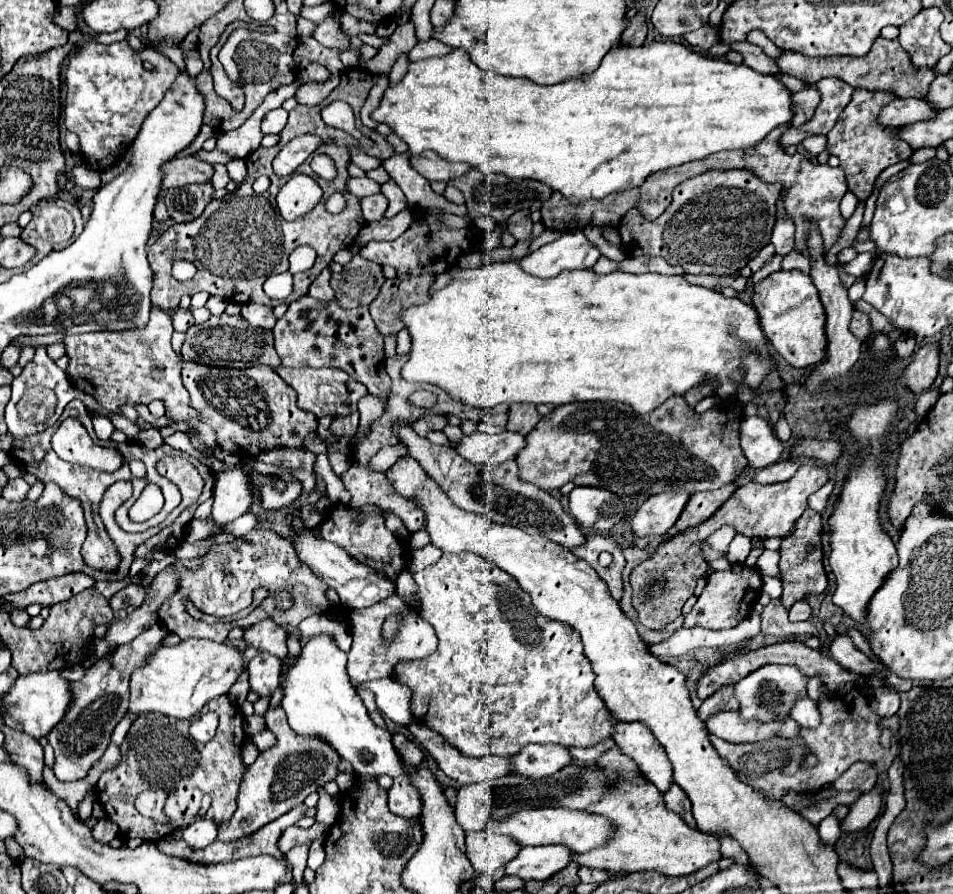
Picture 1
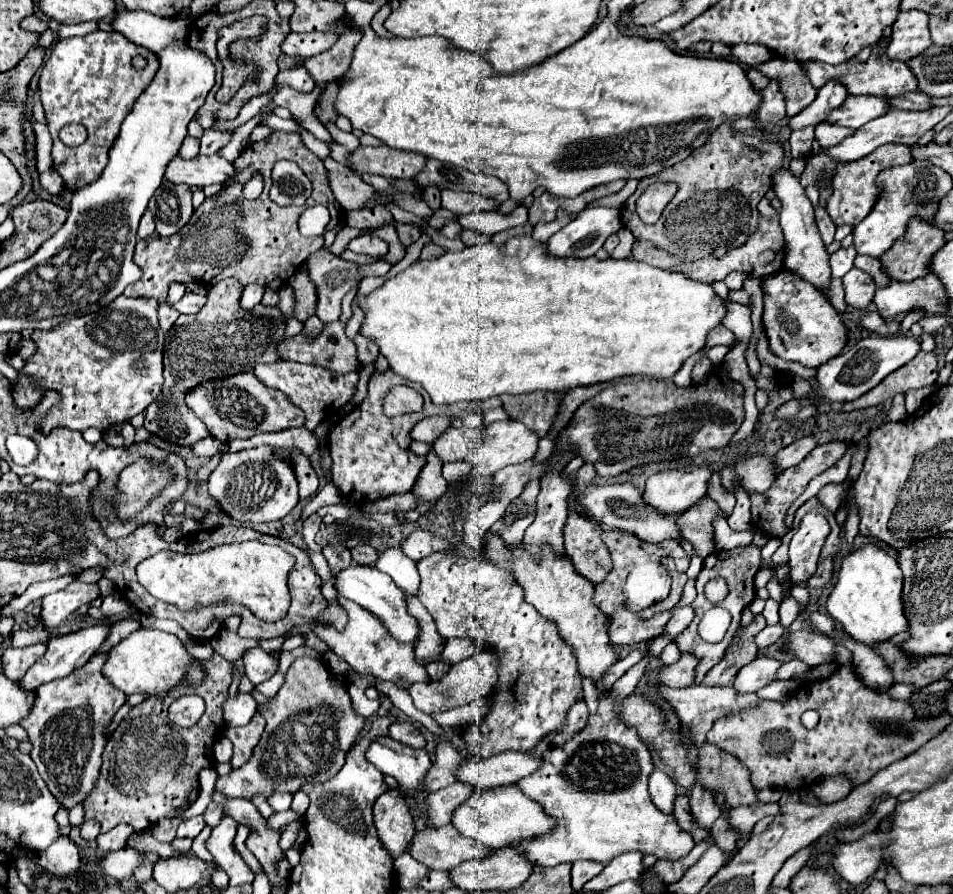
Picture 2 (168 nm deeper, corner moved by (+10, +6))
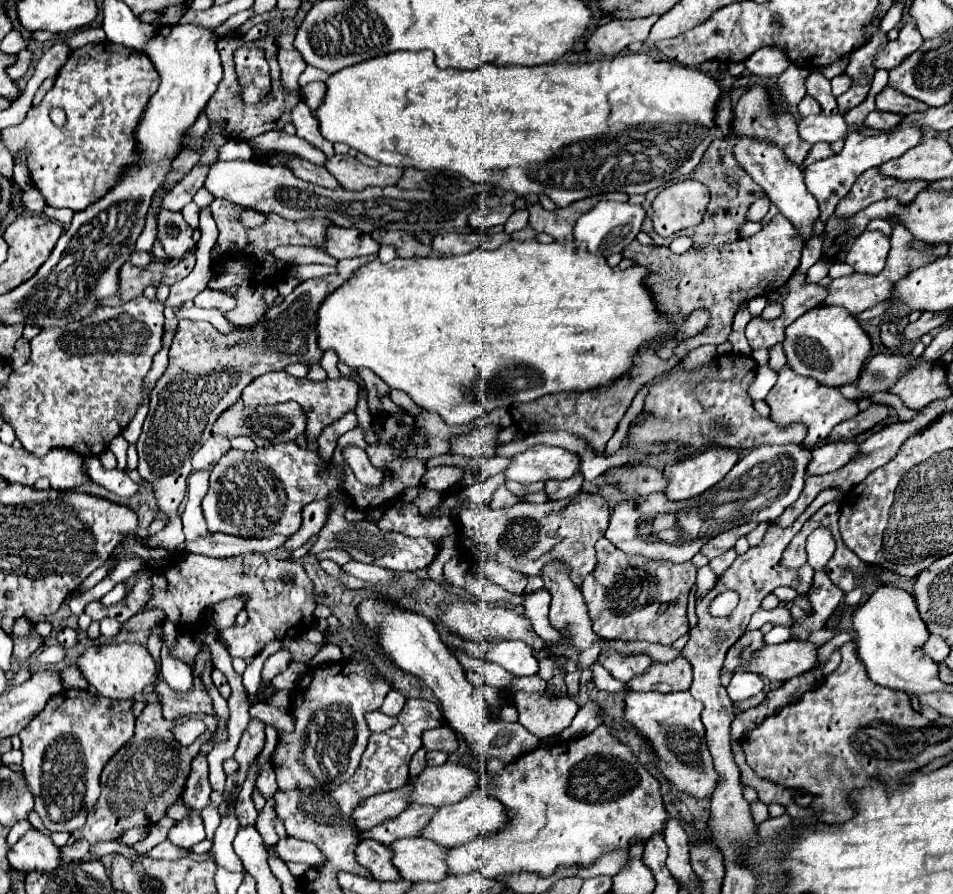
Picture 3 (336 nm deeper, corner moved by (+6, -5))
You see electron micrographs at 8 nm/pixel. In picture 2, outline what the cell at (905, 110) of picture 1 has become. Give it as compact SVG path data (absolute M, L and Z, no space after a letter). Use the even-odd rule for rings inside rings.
M848 95L844 105L834 109L832 113L826 115L824 121L832 125L842 125L850 129L860 129L864 123L880 117L884 111L884 101L882 97L864 97L864 95Z

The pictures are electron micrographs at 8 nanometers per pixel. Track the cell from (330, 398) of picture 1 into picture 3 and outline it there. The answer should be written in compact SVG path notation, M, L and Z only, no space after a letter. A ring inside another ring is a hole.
M280 370L280 372L268 372L264 376L258 376L252 384L248 384L242 392L242 400L246 406L258 406L258 404L280 404L284 400L296 400L304 412L306 412L306 440L308 442L316 442L322 428L326 428L328 424L336 422L340 416L344 416L346 412L352 412L356 408L358 402L358 390L360 386L352 380L352 378L336 378L336 380L322 380L322 382L312 382L308 378L296 378L290 376L288 372Z

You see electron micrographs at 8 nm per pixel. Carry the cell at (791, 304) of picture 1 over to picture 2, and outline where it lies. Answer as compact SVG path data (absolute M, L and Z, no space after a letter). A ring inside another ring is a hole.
M786 269L764 279L764 291L764 331L776 357L816 369L840 355L848 341L848 329L822 291Z

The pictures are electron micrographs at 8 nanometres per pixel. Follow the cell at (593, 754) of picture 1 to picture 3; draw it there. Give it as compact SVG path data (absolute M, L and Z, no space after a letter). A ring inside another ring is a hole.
M572 672L572 674L566 674L564 676L564 680L566 680L566 694L570 696L570 698L578 698L578 688L580 688L580 684L578 684L578 678L580 678L580 672Z

